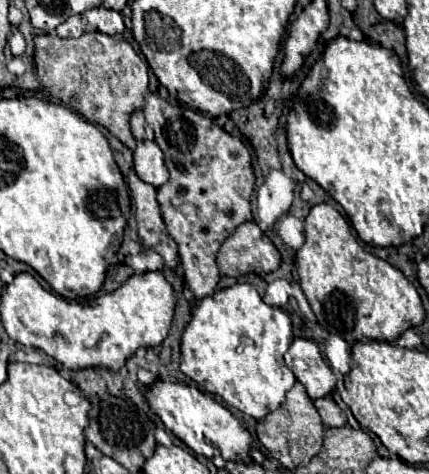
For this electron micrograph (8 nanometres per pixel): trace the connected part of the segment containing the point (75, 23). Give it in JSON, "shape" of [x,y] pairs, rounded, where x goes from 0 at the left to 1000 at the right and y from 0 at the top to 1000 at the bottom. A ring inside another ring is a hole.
{"shape":[[[168,34],[131,59],[131,72],[140,80],[182,80],[196,68],[200,68],[200,46],[191,42],[191,34]]]}

